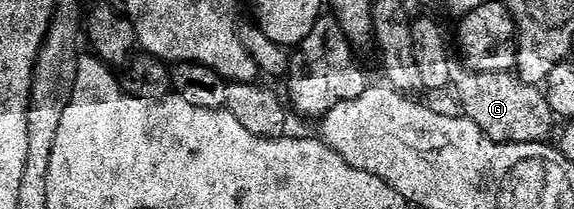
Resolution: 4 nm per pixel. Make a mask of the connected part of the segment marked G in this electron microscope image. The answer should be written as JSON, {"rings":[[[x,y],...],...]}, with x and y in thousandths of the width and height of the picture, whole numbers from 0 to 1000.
{"rings":[[[793,311],[786,325],[784,411],[793,416],[800,512],[807,526],[801,536],[861,684],[943,684],[958,670],[960,622],[962,646],[969,622],[970,555],[951,450],[937,411],[911,397],[902,354],[875,340],[864,359],[841,359]]]}

